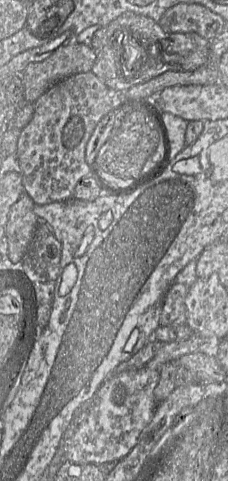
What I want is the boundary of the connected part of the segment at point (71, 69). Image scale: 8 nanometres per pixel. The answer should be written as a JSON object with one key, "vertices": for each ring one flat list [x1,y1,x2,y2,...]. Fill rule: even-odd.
{"vertices":[[76,43,60,47,41,62,29,64,21,74,26,101,34,103,60,80,92,71,96,56,97,53,91,46]]}

